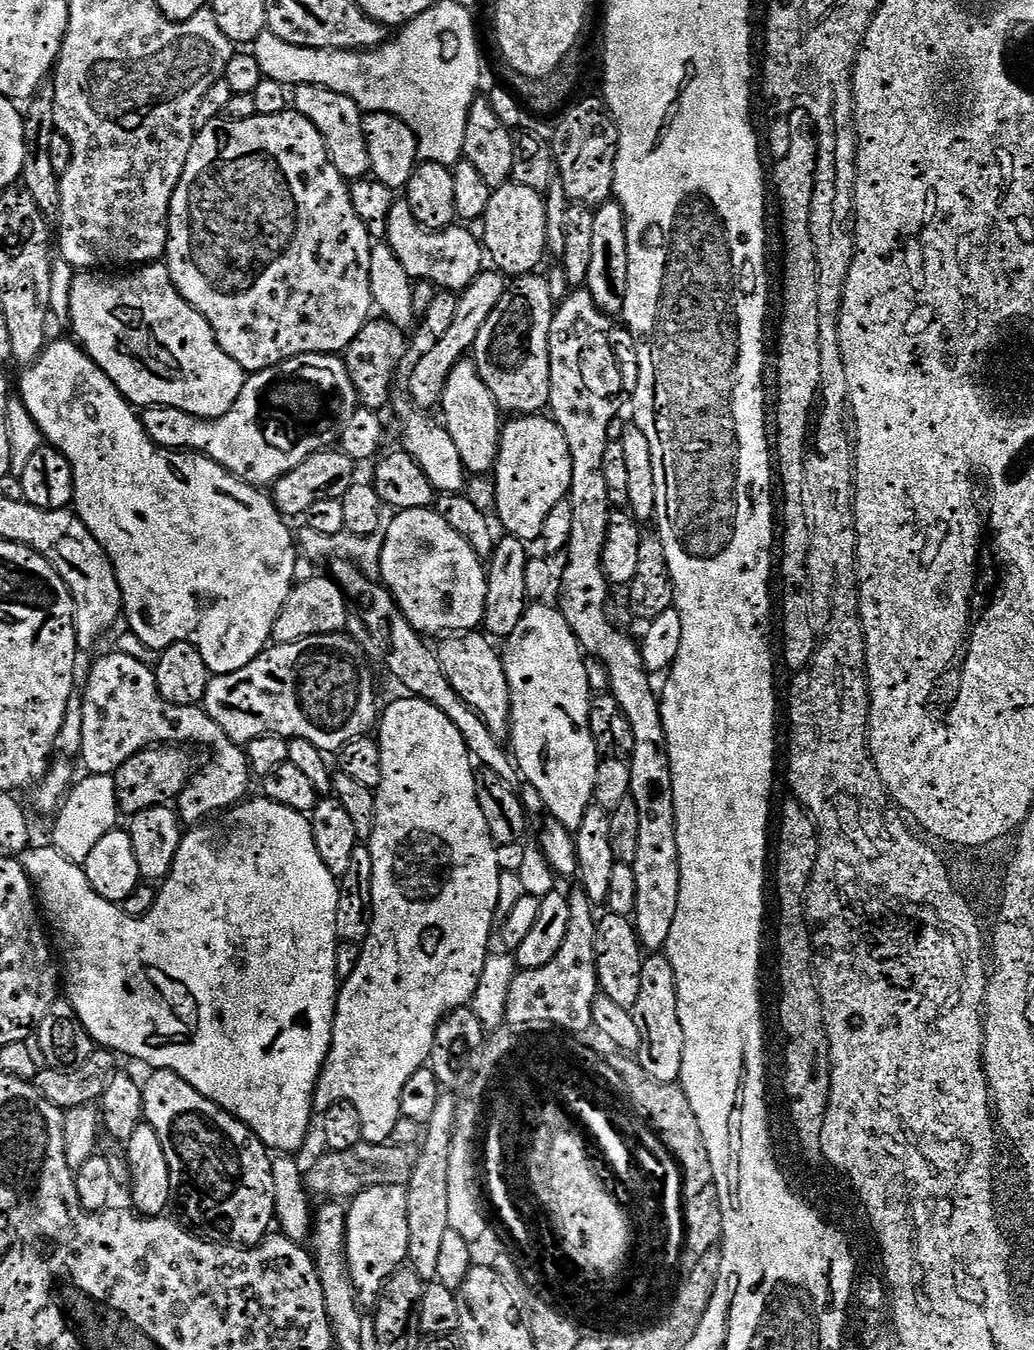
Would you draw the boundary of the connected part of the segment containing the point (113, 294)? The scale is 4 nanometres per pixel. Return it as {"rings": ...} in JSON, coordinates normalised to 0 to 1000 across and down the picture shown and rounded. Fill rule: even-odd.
{"rings":[[[152,194],[136,198],[134,200],[129,201],[127,203],[120,203],[117,207],[100,207],[97,203],[74,203],[70,207],[70,214],[66,216],[66,234],[70,236],[69,248],[73,250],[78,258],[84,261],[85,264],[92,268],[95,272],[104,278],[106,283],[110,283],[113,289],[120,293],[125,299],[140,302],[171,302],[172,304],[179,305],[184,308],[190,309],[191,311],[210,311],[215,310],[227,299],[230,298],[234,289],[238,276],[236,273],[230,271],[230,268],[226,268],[221,262],[215,259],[215,256],[211,256],[207,244],[199,236],[195,236],[195,233],[191,233],[190,230],[184,227],[173,218],[170,213],[166,210],[166,207],[162,202],[162,198],[158,195]]]}

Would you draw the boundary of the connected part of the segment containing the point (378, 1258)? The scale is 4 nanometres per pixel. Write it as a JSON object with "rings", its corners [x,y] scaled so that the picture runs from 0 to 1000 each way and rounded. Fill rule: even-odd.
{"rings":[[[358,881],[350,882],[340,887],[337,893],[337,931],[338,931],[338,940],[339,941],[345,942],[372,942],[372,944],[378,944],[386,941],[394,936],[396,933],[396,919],[397,919],[397,910],[396,910],[396,896],[395,896],[395,886],[394,884],[387,883],[383,887],[375,887],[373,885],[369,884],[366,887],[360,886],[364,884],[359,884]]]}

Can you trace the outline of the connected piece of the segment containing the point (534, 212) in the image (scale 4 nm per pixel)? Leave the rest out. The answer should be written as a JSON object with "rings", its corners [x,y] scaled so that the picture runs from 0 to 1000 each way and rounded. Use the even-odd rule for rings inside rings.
{"rings":[[[496,135],[477,141],[466,164],[466,180],[471,192],[480,195],[477,196],[479,201],[488,205],[514,204],[526,193],[526,186],[530,184],[530,154],[525,147],[523,143]]]}

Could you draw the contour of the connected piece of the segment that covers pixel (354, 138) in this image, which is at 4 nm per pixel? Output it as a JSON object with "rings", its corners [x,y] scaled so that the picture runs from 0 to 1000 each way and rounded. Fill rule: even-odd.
{"rings":[[[291,63],[285,68],[285,82],[293,84],[300,90],[304,90],[308,99],[311,99],[315,105],[317,116],[323,120],[327,129],[331,129],[338,135],[353,133],[360,127],[360,121],[356,113],[356,104],[352,101],[353,87],[348,79],[337,71],[319,68],[314,65]]]}

